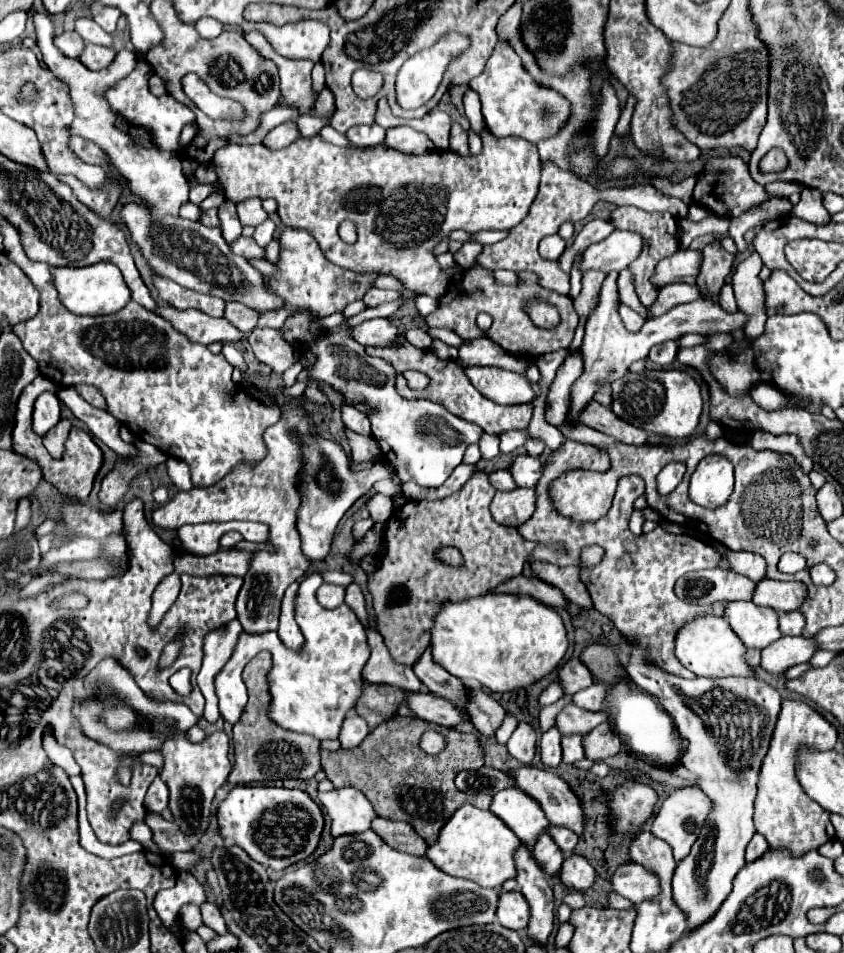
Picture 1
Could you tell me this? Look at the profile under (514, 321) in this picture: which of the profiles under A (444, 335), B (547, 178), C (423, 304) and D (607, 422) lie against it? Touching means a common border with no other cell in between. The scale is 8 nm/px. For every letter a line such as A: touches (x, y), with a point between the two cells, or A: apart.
A: touches (449, 329)
B: touches (552, 290)
C: touches (434, 310)
D: apart

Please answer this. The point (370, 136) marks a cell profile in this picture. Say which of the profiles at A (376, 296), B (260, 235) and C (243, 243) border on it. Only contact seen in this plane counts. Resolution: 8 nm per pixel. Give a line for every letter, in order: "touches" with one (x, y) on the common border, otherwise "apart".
A: apart
B: apart
C: apart

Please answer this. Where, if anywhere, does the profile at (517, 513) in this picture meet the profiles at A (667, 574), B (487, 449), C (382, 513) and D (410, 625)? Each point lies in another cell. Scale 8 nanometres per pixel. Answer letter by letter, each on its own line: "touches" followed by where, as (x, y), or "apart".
A: touches (534, 508)
B: apart
C: apart
D: touches (494, 518)

